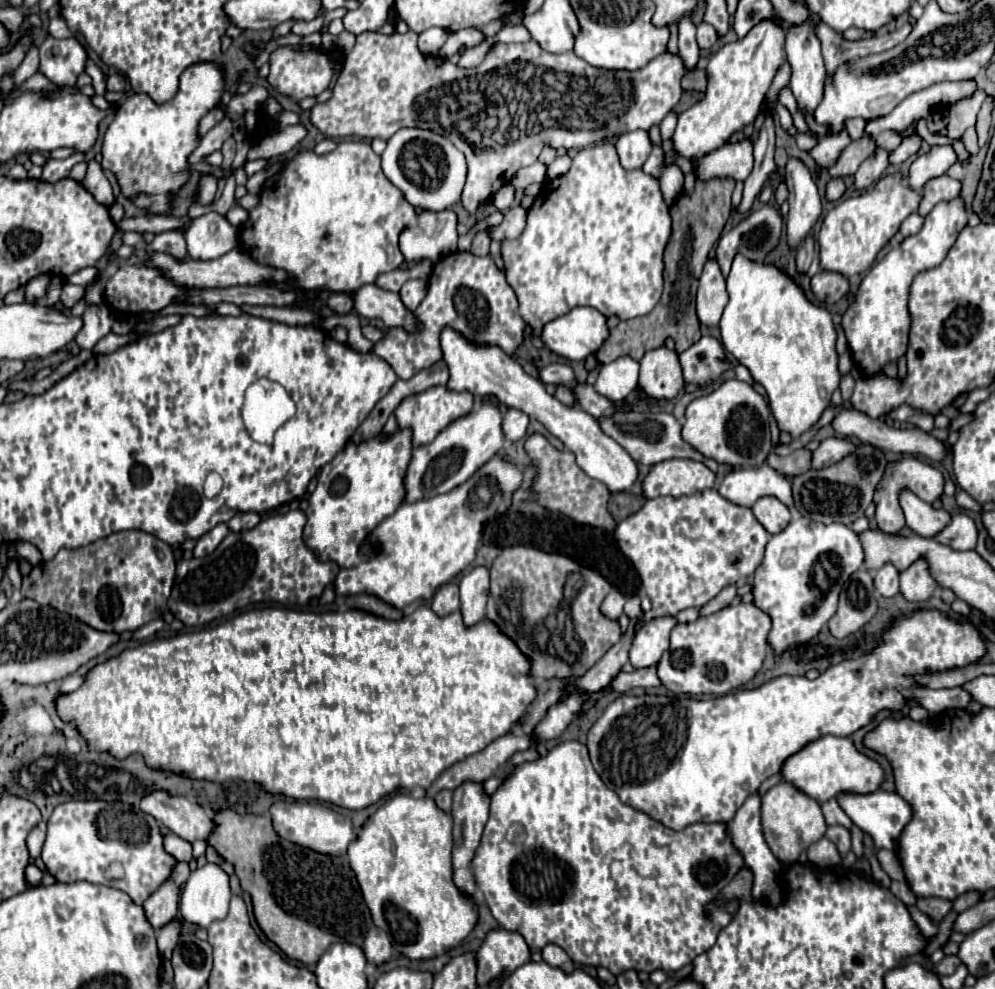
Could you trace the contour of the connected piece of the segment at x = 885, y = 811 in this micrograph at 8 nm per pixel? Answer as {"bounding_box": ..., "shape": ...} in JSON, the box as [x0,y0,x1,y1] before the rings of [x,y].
{"bounding_box":[836,790,912,889],"shape":[[[876,790],[876,792],[868,792],[868,794],[854,794],[854,792],[840,792],[836,796],[840,808],[844,810],[844,814],[848,814],[848,818],[866,834],[870,834],[874,838],[873,853],[868,858],[872,869],[872,877],[876,884],[889,889],[892,880],[882,870],[876,859],[876,852],[880,848],[888,848],[888,850],[896,850],[896,842],[900,836],[900,830],[904,830],[904,826],[908,824],[908,818],[912,818],[912,808],[908,806],[908,802],[904,802],[896,792],[884,792],[884,790]]]}

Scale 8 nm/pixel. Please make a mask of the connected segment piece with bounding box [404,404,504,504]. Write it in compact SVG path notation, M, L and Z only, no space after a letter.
M482 404L482 408L476 408L468 416L462 416L448 424L434 438L434 442L412 450L412 458L404 476L404 502L418 502L454 490L456 486L464 484L480 466L484 466L502 448L502 414L496 406Z

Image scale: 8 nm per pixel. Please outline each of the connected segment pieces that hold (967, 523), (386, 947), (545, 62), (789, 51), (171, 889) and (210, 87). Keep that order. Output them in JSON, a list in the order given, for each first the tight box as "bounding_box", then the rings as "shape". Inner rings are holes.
[{"bounding_box":[934,514,978,550],"shape":[[[958,514],[952,518],[950,526],[946,526],[938,536],[934,536],[934,540],[954,550],[974,550],[978,540],[978,528],[970,516]]]},{"bounding_box":[364,928,392,966],"shape":[[[372,928],[364,940],[364,954],[366,954],[366,960],[374,966],[388,962],[390,954],[392,954],[392,944],[390,944],[388,936],[384,932],[380,932],[378,928]]]},{"bounding_box":[310,30,686,214],"shape":[[[410,30],[406,34],[394,32],[392,36],[360,34],[356,38],[356,46],[344,60],[342,74],[334,86],[334,96],[324,104],[316,104],[310,120],[330,138],[358,136],[364,140],[390,140],[400,128],[406,126],[426,128],[446,136],[466,156],[468,174],[460,202],[470,214],[476,214],[482,204],[490,202],[492,196],[510,182],[518,168],[534,164],[546,144],[554,148],[564,146],[566,150],[582,150],[628,130],[650,130],[650,126],[660,124],[662,118],[678,104],[682,96],[680,80],[686,74],[680,56],[672,56],[668,52],[634,72],[604,70],[590,66],[574,52],[544,52],[534,40],[526,44],[496,44],[480,66],[458,68],[446,58],[422,54],[416,46],[416,40],[418,34]],[[584,94],[596,94],[596,98],[600,98],[600,118],[606,116],[606,124],[596,118],[598,114],[594,112],[596,108],[592,104],[584,104]]]},{"bounding_box":[784,22,826,114],"shape":[[[812,22],[808,26],[792,26],[792,30],[786,34],[784,40],[786,56],[792,66],[792,80],[790,80],[790,90],[796,98],[798,110],[802,114],[814,114],[816,106],[820,104],[824,96],[824,82],[826,82],[826,70],[824,70],[824,58],[820,54],[820,40],[812,34]]]},{"bounding_box":[142,862,190,930],"shape":[[[178,862],[172,878],[160,886],[142,906],[144,906],[144,914],[146,920],[150,922],[150,926],[154,930],[164,928],[168,922],[174,920],[176,912],[178,912],[178,888],[186,882],[188,874],[190,874],[189,864],[186,862]]]},{"bounding_box":[102,62,222,214],"shape":[[[204,62],[184,70],[180,90],[172,100],[154,104],[146,94],[134,94],[116,110],[102,142],[102,168],[116,174],[122,194],[134,198],[136,206],[166,214],[170,208],[168,194],[186,182],[188,154],[200,144],[198,122],[218,104],[222,90],[222,70],[218,64]]]}]

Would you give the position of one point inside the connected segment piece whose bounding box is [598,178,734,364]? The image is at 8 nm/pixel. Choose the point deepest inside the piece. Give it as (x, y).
(697, 220)

